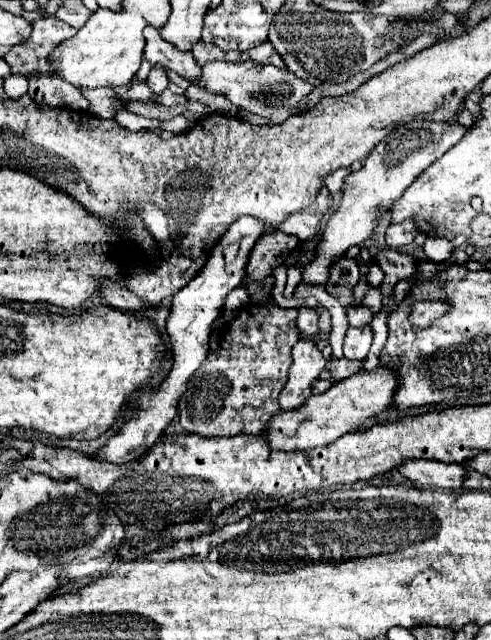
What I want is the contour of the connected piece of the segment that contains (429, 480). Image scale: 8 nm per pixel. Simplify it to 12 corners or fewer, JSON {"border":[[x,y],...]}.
{"border":[[440,460],[396,466],[414,486],[460,488],[466,470]]}

